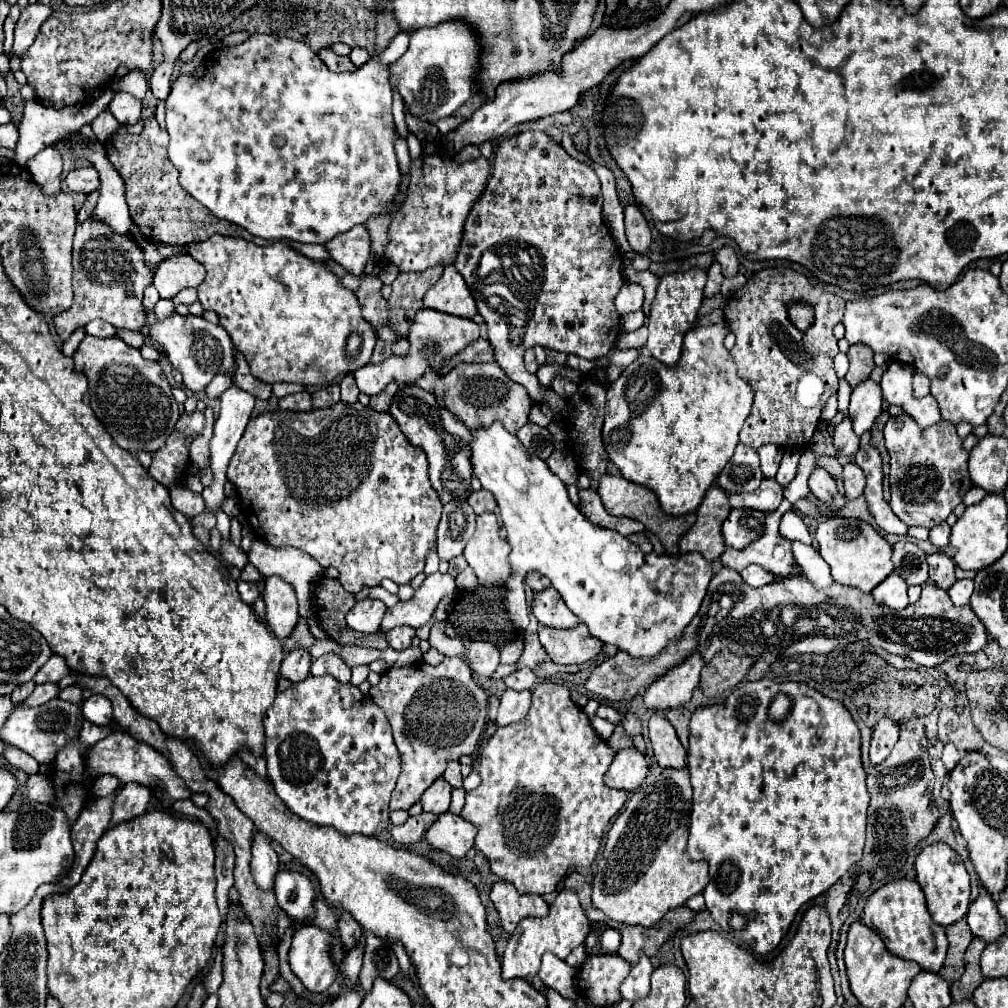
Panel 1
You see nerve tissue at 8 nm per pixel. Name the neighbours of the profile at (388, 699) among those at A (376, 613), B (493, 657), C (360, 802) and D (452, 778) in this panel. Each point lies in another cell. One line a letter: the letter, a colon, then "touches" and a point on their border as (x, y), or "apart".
A: apart
B: touches (471, 669)
C: touches (394, 744)
D: touches (447, 766)

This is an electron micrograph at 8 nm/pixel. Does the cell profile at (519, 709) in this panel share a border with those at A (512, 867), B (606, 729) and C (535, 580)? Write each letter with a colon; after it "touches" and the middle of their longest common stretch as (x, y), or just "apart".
A: touches (525, 716)
B: apart
C: apart

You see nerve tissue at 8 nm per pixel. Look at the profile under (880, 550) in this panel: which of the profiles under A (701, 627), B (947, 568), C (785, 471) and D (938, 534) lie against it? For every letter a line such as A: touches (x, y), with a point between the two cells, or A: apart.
A: touches (853, 587)
B: apart
C: apart
D: apart

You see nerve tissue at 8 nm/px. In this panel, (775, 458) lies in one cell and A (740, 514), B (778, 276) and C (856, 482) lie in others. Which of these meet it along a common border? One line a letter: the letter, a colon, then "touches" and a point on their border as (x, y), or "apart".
A: apart
B: touches (772, 443)
C: apart

